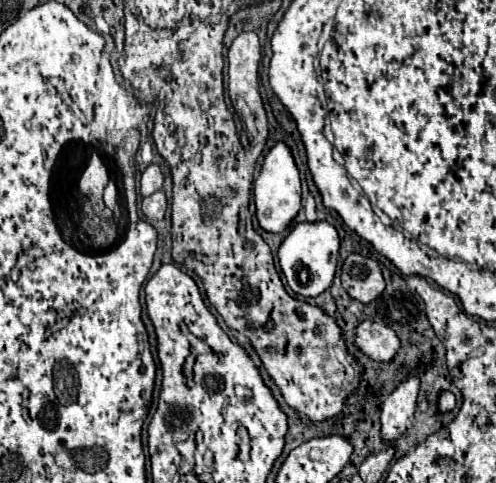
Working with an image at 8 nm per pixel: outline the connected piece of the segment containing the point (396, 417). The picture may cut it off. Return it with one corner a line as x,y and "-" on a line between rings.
404,377
396,391
388,395
380,415
382,441
394,443
400,435
404,435
404,431
408,429
408,421
410,417
414,417
416,411
416,395
418,395
416,377

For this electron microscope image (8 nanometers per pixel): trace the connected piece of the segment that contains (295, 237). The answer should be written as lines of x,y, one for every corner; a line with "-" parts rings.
326,221
298,223
290,231
290,235
282,241
278,251
278,261
290,291
302,297
318,297
320,293
324,293
334,279
338,267
338,251
340,251
340,239
330,223

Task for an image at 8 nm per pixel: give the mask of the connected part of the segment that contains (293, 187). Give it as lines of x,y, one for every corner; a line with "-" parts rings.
276,143
266,155
260,175
254,181
254,203
256,203
258,223
268,233
284,231
290,225
290,221
298,215
300,211
300,175
298,175
294,157
284,143

